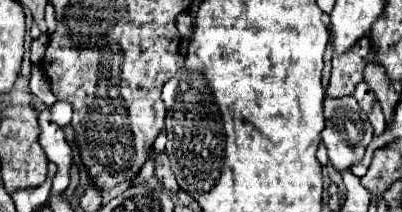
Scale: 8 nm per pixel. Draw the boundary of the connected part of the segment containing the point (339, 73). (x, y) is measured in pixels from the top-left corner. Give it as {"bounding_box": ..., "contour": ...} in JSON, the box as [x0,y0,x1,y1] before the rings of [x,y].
{"bounding_box":[327,36,371,98],"contour":[[[363,36],[347,56],[333,56],[331,80],[327,86],[327,94],[337,98],[345,94],[353,94],[355,86],[363,80],[363,70],[367,66],[371,54],[371,36]]]}

